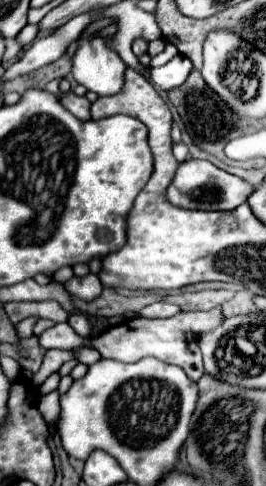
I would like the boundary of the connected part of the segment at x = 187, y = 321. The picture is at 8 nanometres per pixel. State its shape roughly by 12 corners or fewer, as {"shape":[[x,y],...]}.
{"shape":[[219,308],[167,320],[133,318],[89,340],[103,358],[155,356],[197,382],[199,336],[223,322]]}

